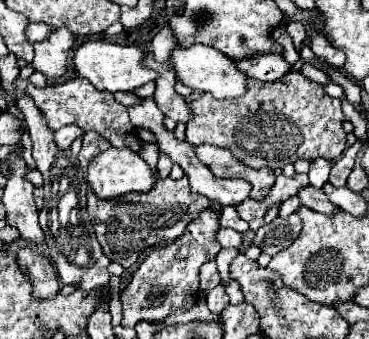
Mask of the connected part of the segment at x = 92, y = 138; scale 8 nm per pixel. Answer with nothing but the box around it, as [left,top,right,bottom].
[79,133,109,169]

